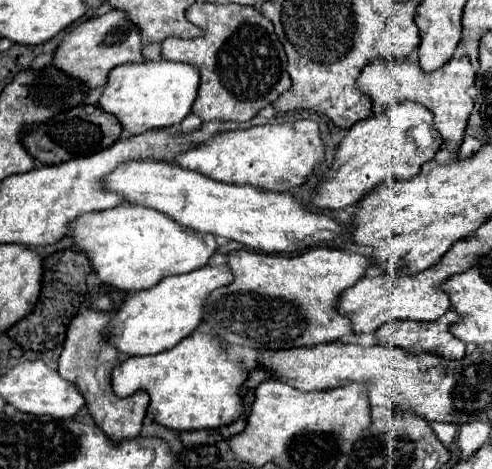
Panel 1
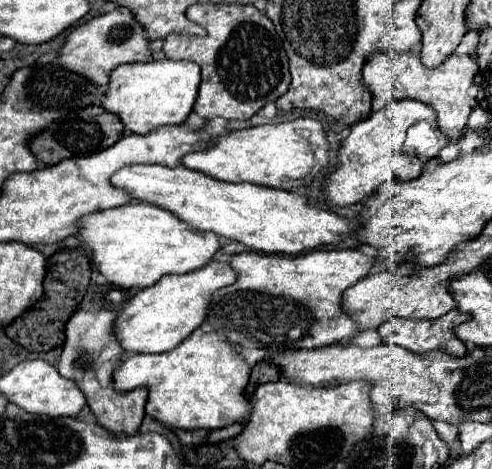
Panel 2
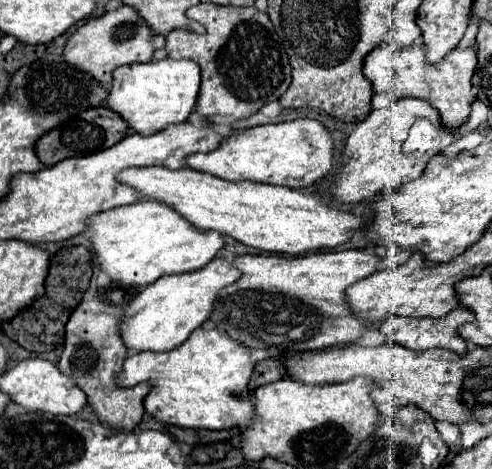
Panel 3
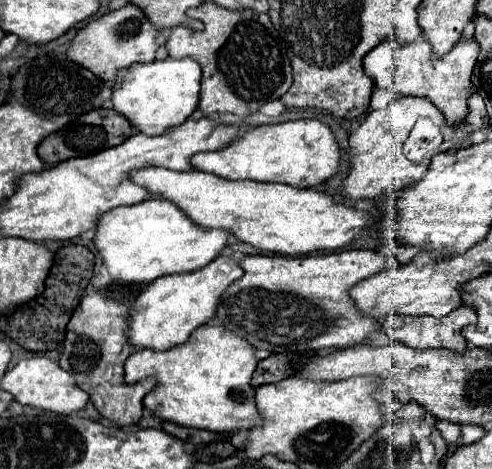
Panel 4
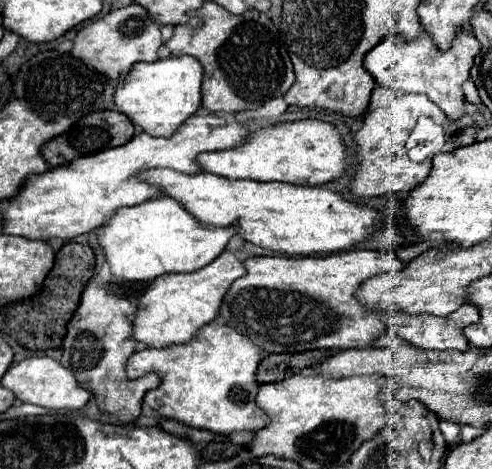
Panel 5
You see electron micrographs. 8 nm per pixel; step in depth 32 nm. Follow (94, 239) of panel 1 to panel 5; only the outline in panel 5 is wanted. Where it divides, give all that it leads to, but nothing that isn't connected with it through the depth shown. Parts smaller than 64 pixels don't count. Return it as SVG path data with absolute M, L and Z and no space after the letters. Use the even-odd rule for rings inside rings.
M164 194L138 206L120 208L120 212L102 226L98 242L116 278L144 282L170 272L194 272L204 268L224 252L234 234L238 234L238 224L228 228L202 224L178 200Z

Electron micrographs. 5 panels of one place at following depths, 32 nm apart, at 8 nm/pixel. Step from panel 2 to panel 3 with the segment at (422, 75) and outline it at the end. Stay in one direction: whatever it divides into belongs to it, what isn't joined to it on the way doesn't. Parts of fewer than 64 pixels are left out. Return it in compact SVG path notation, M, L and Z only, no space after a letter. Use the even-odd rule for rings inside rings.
M416 42L408 48L394 50L390 44L382 44L374 48L364 60L364 76L372 82L376 92L390 92L394 98L424 98L428 100L444 118L446 128L460 128L468 114L472 96L472 74L476 70L476 46L470 48L454 48L446 54L440 62L430 64L426 60L426 46L424 42Z

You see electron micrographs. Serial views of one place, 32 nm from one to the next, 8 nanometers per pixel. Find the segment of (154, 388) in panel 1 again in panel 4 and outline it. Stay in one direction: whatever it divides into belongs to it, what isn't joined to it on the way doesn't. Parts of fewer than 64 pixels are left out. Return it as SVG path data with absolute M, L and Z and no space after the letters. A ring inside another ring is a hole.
M200 326L188 342L178 344L168 350L138 350L134 352L124 366L126 382L136 382L146 376L156 376L158 384L144 396L144 406L150 408L160 420L176 422L182 426L192 426L210 432L236 432L236 430L250 430L262 424L262 416L254 404L256 388L252 386L252 372L256 370L258 358L254 356L256 348L246 342L244 338L236 336L224 326Z

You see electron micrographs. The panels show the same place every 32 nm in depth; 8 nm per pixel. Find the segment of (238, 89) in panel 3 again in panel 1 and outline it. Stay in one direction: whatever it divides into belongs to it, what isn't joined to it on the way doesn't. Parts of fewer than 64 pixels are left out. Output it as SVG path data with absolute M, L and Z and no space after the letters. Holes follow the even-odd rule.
M196 2L188 8L186 18L200 26L204 36L190 40L168 36L162 42L162 56L172 62L188 62L200 68L200 88L192 112L204 122L216 118L246 122L290 88L292 82L286 72L284 48L272 22L254 6Z

